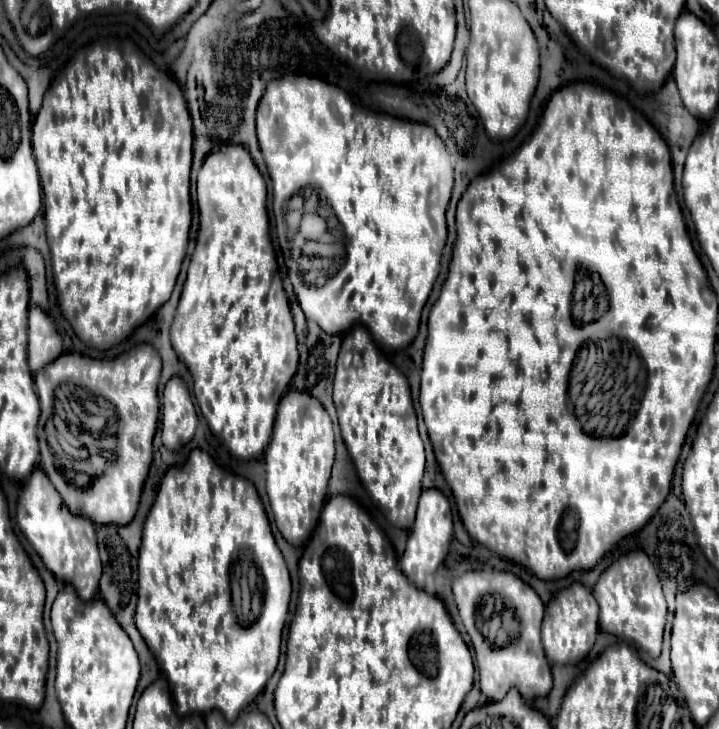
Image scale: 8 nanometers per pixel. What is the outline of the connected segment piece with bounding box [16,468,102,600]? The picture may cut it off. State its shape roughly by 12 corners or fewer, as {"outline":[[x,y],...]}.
{"outline":[[42,468],[16,522],[58,580],[98,594],[94,522],[66,508]]}

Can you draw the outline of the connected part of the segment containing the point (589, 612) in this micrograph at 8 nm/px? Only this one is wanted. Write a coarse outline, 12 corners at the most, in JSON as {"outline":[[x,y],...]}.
{"outline":[[580,582],[546,606],[550,662],[580,662],[598,636],[598,604]]}

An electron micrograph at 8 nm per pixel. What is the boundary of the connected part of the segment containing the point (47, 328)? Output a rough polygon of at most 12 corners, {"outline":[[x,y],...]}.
{"outline":[[38,304],[28,314],[28,362],[36,372],[62,354],[54,318]]}

